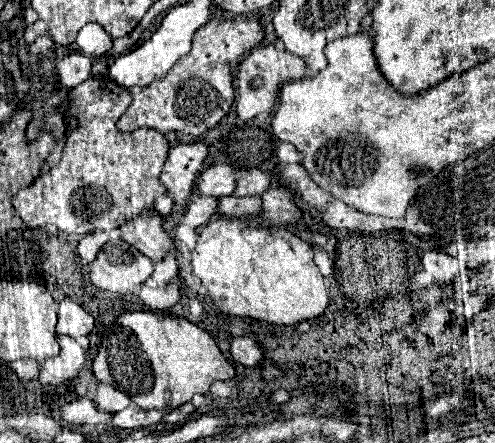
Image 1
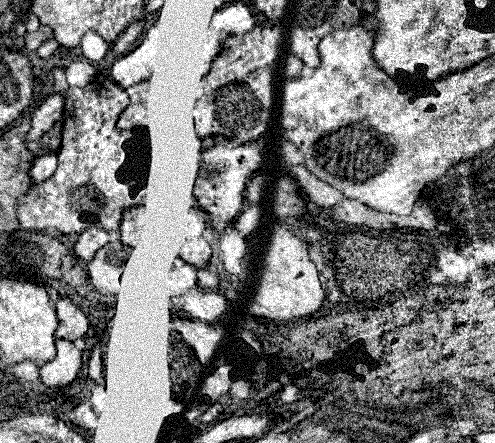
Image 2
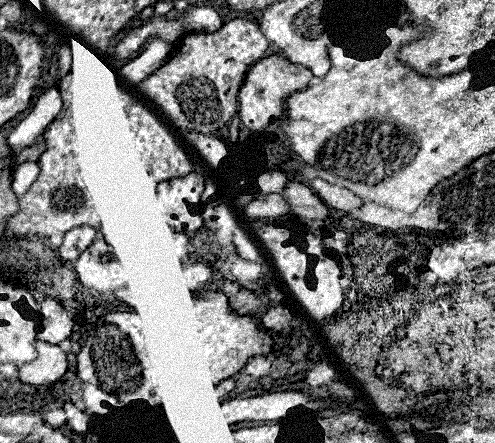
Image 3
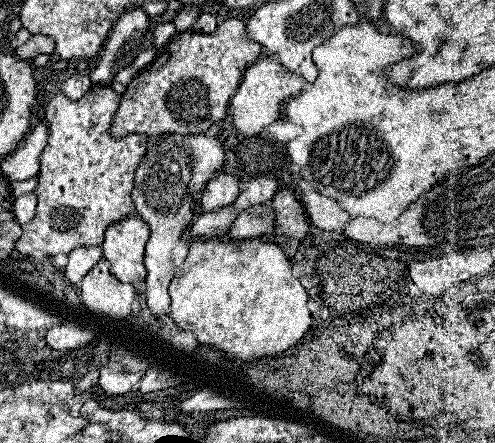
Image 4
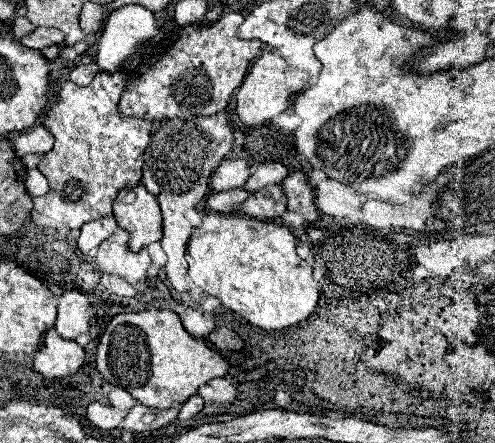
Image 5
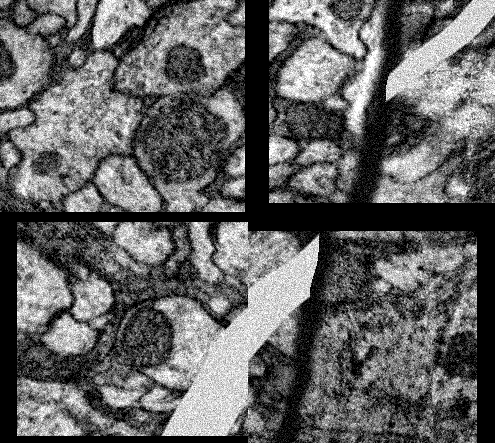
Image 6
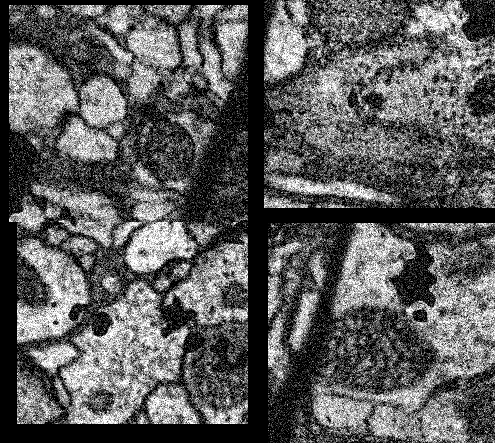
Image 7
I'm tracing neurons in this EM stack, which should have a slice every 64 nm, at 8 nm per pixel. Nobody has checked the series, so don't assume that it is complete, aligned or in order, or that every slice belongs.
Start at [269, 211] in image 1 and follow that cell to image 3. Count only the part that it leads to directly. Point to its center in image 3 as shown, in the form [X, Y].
[307, 205]

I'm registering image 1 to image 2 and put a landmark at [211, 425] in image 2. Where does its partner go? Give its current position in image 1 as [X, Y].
[182, 424]

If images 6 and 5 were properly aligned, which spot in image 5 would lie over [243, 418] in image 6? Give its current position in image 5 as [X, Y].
[181, 405]

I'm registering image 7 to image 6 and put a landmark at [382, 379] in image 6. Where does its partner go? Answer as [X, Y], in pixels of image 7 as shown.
[403, 116]

